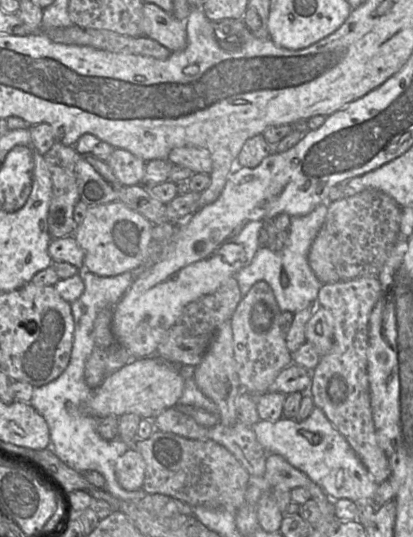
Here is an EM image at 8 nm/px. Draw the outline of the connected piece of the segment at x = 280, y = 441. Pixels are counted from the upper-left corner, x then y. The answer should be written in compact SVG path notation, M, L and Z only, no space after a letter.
M315 406L304 421L287 418L281 418L277 421L260 420L251 428L267 453L279 454L284 457L293 467L305 473L314 483L320 486L331 499L349 499L354 502L363 498L373 500L379 484L372 479L350 444L332 425L320 408Z

